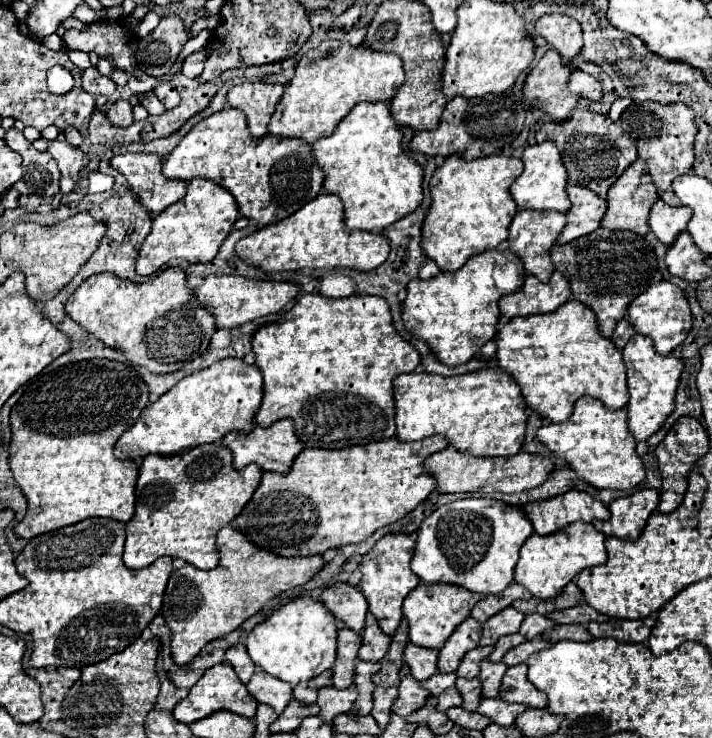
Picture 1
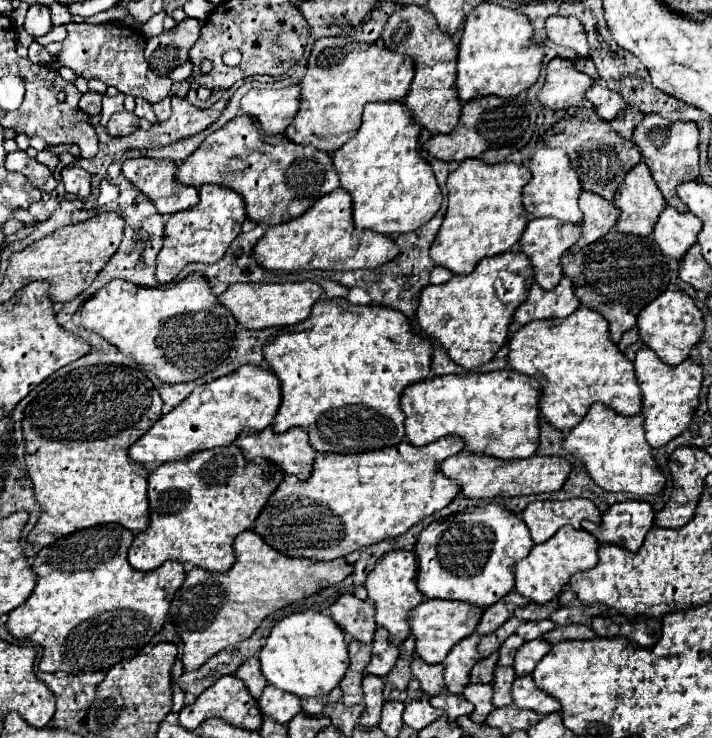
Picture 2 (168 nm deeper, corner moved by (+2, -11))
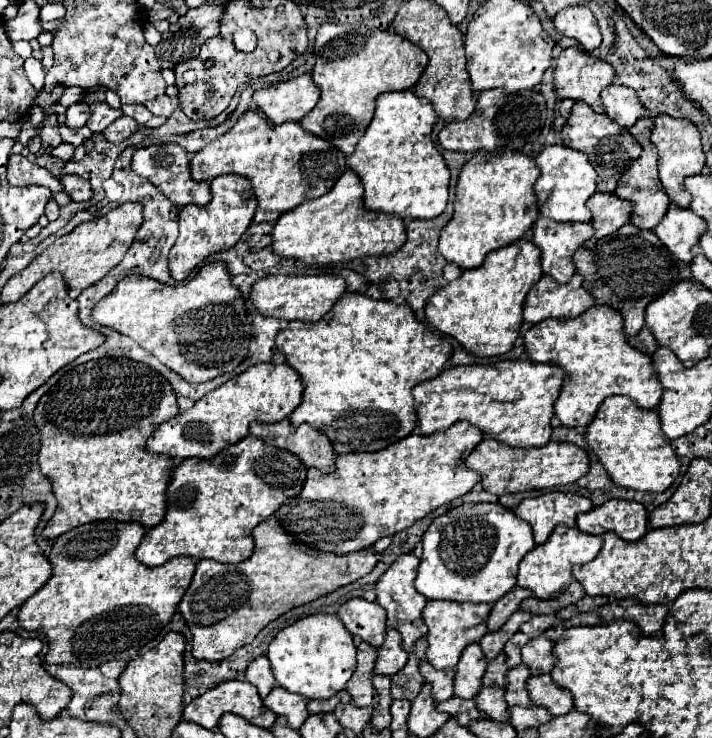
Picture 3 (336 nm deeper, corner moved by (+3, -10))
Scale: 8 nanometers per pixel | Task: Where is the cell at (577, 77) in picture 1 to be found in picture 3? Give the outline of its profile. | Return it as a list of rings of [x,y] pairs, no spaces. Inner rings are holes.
[[[608,85],[602,91],[602,103],[606,115],[626,129],[632,127],[638,119],[650,117],[646,107],[642,107],[642,103],[638,101],[636,91],[624,85]]]

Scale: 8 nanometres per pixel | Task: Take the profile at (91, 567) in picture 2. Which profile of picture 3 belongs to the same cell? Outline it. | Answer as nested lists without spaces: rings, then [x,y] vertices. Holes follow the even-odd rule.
[[[92,521],[80,525],[64,535],[52,547],[50,563],[54,575],[50,581],[34,593],[20,609],[20,625],[28,631],[42,631],[48,637],[46,663],[66,665],[74,663],[80,667],[100,667],[112,659],[134,659],[138,651],[160,635],[160,631],[170,623],[178,609],[178,603],[188,589],[196,561],[192,557],[174,557],[160,567],[146,567],[136,557],[134,551],[144,535],[146,527],[136,521]]]

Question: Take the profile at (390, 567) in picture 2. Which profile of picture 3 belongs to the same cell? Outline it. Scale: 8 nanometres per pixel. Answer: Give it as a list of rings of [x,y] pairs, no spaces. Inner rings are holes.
[[[406,553],[406,555],[400,555],[392,565],[390,569],[380,577],[380,581],[376,583],[376,593],[378,593],[378,603],[386,609],[388,613],[388,627],[396,629],[402,633],[402,647],[406,651],[414,649],[416,641],[422,639],[428,629],[424,627],[424,621],[422,621],[422,609],[426,605],[426,599],[414,589],[414,579],[416,579],[416,569],[420,565],[420,559],[412,553]]]

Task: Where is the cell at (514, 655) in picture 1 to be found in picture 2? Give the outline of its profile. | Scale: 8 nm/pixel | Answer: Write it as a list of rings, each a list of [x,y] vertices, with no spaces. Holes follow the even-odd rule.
[[[537,638],[537,640],[529,640],[525,642],[517,652],[515,652],[515,674],[517,676],[527,676],[533,672],[533,668],[537,666],[537,662],[551,650],[551,644],[547,644],[545,640]]]

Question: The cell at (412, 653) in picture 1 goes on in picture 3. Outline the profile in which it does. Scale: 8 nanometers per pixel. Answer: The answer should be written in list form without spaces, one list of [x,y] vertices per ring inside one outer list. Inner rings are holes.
[[[422,661],[420,663],[420,673],[432,685],[432,693],[434,693],[436,703],[454,697],[454,669],[438,671],[428,661]]]

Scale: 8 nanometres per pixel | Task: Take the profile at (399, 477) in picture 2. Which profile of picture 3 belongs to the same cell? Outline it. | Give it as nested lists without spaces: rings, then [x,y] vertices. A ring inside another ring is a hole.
[[[454,423],[450,431],[440,431],[434,435],[422,435],[416,431],[408,435],[406,439],[376,453],[338,455],[334,473],[308,469],[302,495],[282,505],[274,517],[296,541],[308,547],[338,553],[338,555],[368,549],[378,539],[414,525],[416,521],[426,517],[430,511],[462,497],[476,483],[480,483],[480,475],[464,467],[464,459],[474,451],[474,447],[480,441],[482,441],[482,431],[478,431],[476,427],[470,427],[470,423]]]

